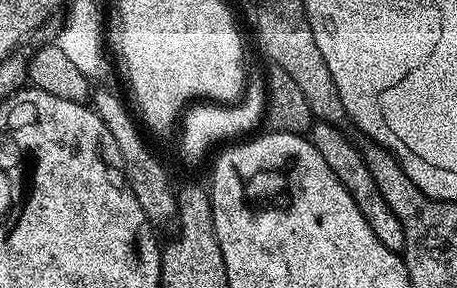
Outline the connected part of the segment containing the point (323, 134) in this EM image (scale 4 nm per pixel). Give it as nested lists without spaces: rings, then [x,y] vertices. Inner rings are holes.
[[[317,122],[311,130],[313,147],[317,149],[319,156],[323,156],[327,168],[331,168],[331,172],[335,172],[335,180],[339,180],[339,184],[343,184],[343,188],[347,188],[351,200],[355,200],[355,208],[359,208],[359,212],[363,212],[363,220],[367,220],[367,224],[371,224],[371,232],[375,232],[379,244],[383,244],[383,248],[391,248],[391,252],[404,255],[403,224],[399,224],[399,216],[395,216],[395,212],[391,212],[387,200],[383,200],[383,192],[379,192],[379,187],[375,184],[375,179],[371,176],[371,172],[363,160],[359,146],[356,146],[344,134],[345,132],[342,127],[329,126],[326,122]]]

